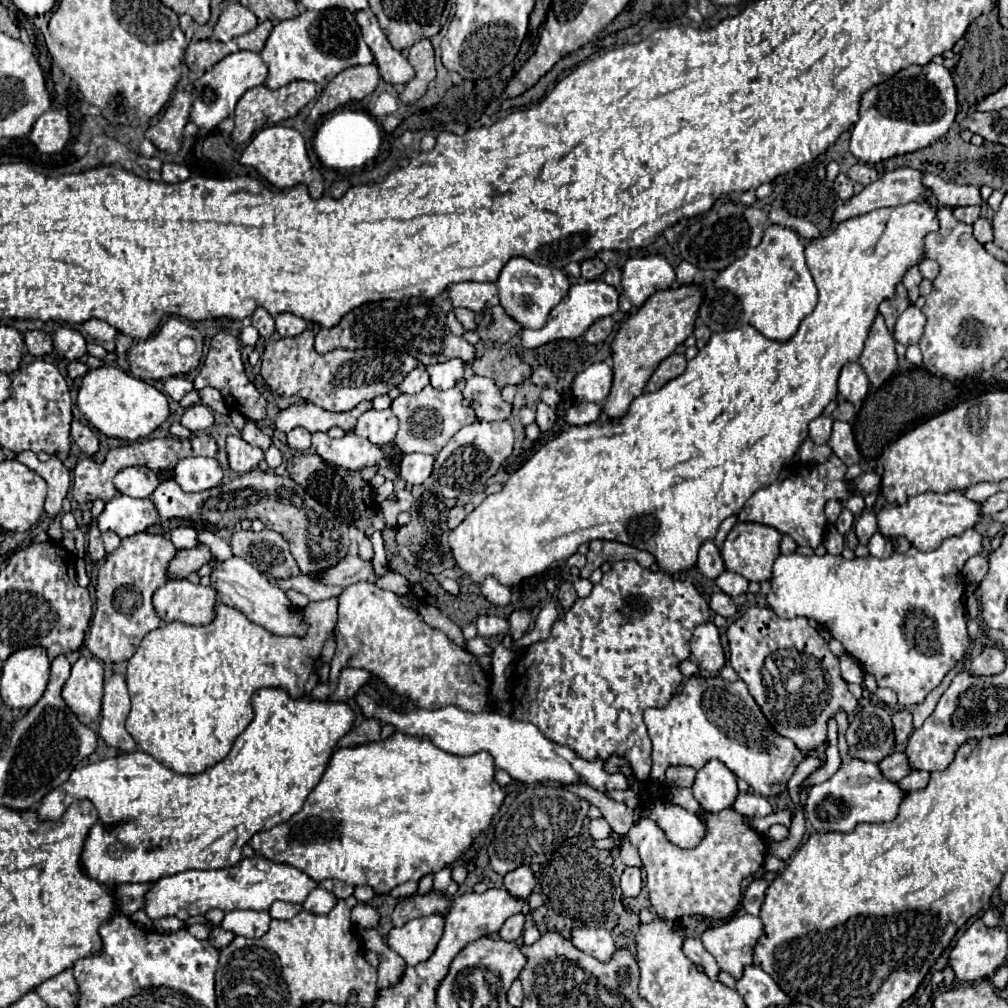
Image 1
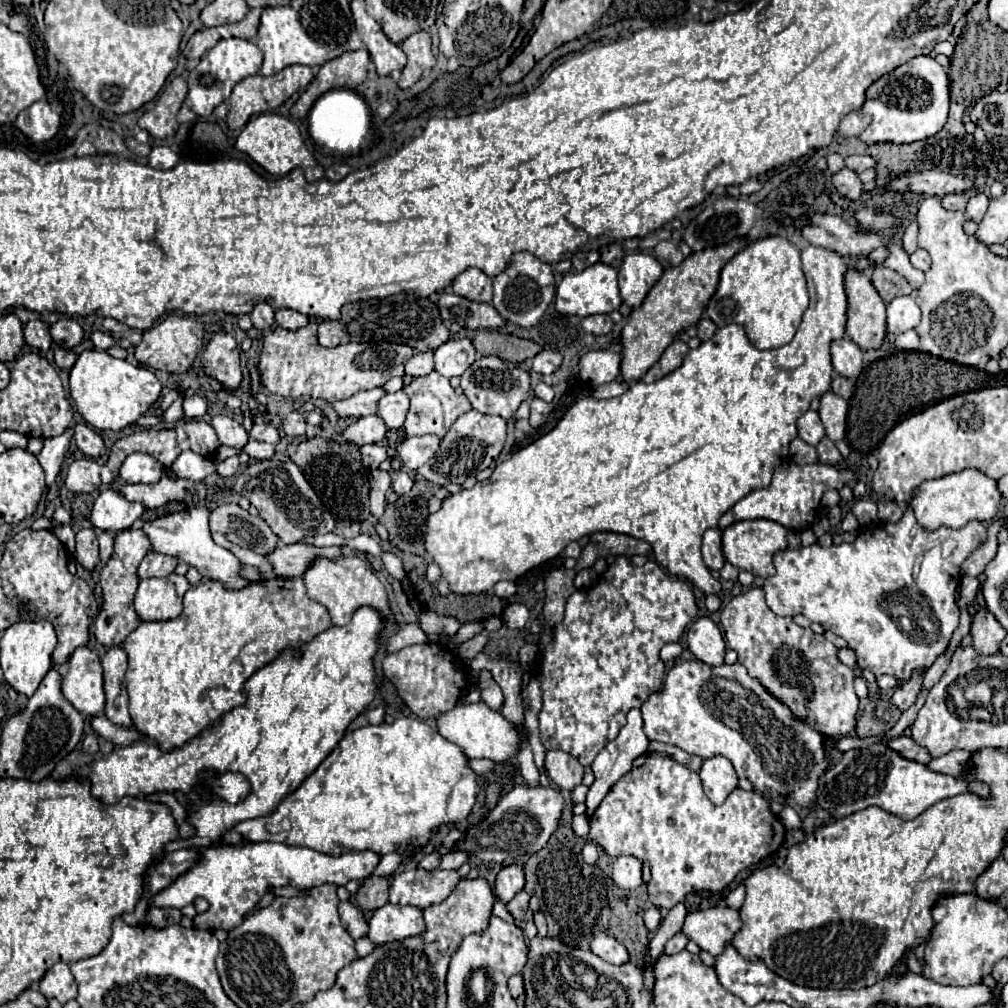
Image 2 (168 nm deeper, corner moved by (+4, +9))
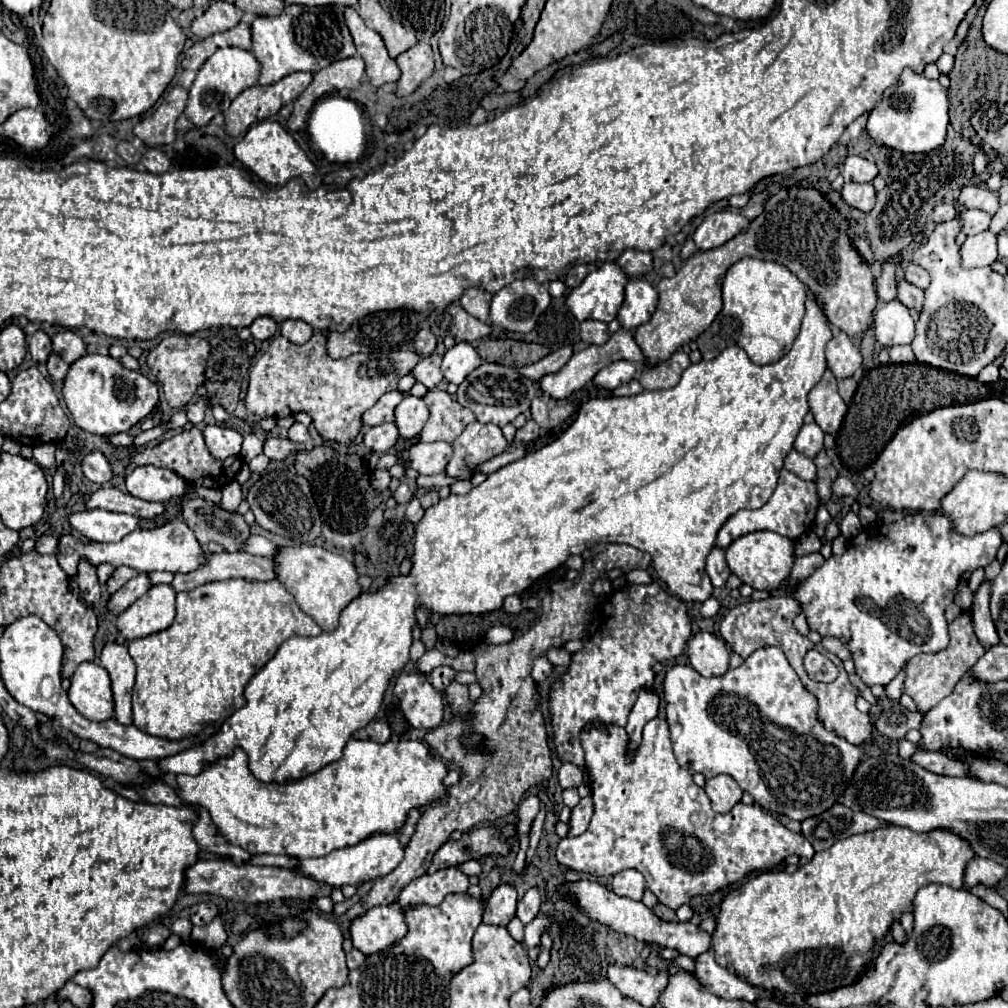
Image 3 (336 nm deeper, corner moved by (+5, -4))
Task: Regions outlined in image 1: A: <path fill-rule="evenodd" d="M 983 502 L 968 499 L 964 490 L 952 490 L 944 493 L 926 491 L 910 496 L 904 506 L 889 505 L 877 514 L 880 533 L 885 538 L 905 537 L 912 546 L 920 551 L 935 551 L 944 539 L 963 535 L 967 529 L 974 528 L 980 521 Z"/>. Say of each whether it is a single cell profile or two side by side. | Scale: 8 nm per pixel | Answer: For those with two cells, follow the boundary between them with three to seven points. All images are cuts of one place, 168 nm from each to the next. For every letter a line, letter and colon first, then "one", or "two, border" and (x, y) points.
A: one

